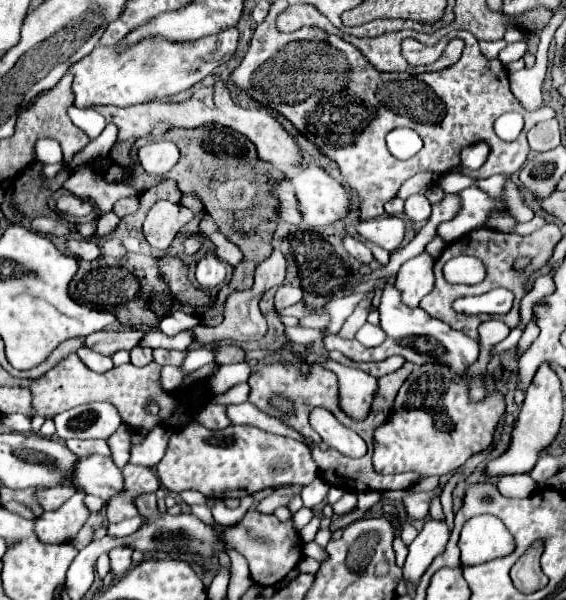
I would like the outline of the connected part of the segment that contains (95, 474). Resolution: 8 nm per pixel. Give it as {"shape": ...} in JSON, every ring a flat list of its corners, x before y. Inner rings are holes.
{"shape":[[93,454,87,458,77,458,67,484,83,490,85,494,95,494,109,500,123,488,123,476,111,458]]}

